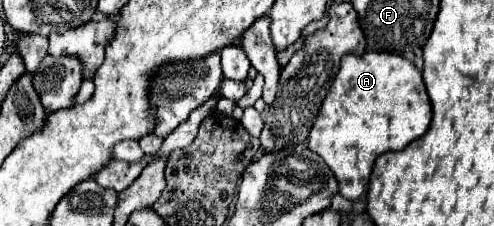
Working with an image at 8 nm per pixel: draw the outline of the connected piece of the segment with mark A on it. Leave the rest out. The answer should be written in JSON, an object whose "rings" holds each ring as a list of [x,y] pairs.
{"rings":[[[368,51],[360,56],[346,54],[340,63],[340,71],[320,107],[316,123],[308,135],[308,147],[316,151],[336,175],[340,195],[356,201],[368,189],[376,157],[386,151],[404,149],[410,141],[422,137],[430,125],[430,119],[430,99],[422,83],[422,73],[414,67],[414,63],[402,59],[400,55],[378,51]]]}

